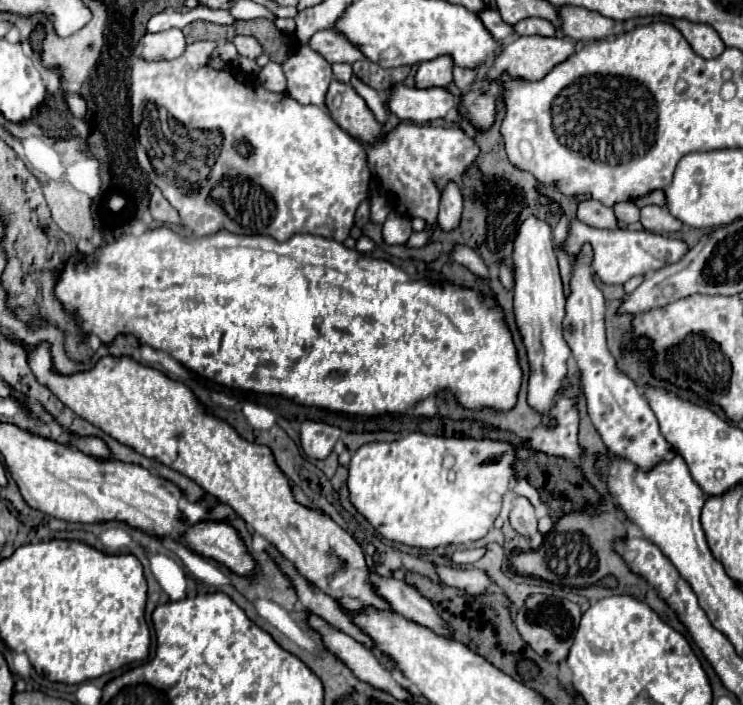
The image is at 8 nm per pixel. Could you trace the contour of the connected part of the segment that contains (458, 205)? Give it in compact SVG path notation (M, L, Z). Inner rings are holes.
M446 183L446 187L440 191L440 211L438 211L438 223L442 229L450 231L458 227L462 215L462 193L458 183Z

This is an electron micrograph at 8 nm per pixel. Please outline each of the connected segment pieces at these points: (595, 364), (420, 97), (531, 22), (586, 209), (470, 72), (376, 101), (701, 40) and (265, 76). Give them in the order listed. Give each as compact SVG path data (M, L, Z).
M584 245L576 257L572 257L572 277L570 277L570 293L566 297L566 317L564 317L564 339L572 351L574 363L580 371L580 381L584 389L584 397L588 401L588 415L600 433L604 445L620 455L636 463L640 469L652 469L662 459L672 457L672 445L662 437L660 427L656 423L656 415L648 407L636 383L618 369L616 359L610 355L606 347L606 331L604 331L604 297L602 291L594 283L592 273L592 247Z
M400 83L390 87L386 93L386 105L394 115L398 115L402 121L414 121L420 125L444 119L448 111L456 107L456 97L448 89L440 87L416 89Z
M528 17L522 19L520 23L514 25L518 35L546 35L546 37L554 37L554 25L546 19L540 17Z
M582 199L578 203L578 219L596 229L618 229L614 211L594 199Z
M454 67L454 85L460 91L464 91L474 79L476 79L476 69L460 69L460 67Z
M352 75L350 79L350 85L358 91L358 94L366 101L370 111L374 113L374 117L380 121L380 123L386 123L386 107L384 107L384 100L381 95L372 87L360 83L360 79L356 79L356 75Z
M670 19L670 23L682 31L682 35L692 45L692 49L704 59L714 59L726 49L724 41L716 33L716 29L710 25L692 23L686 19Z
M270 61L266 67L262 67L260 73L258 73L258 81L268 91L274 91L274 93L284 93L286 91L286 77L284 77L284 71L278 63Z

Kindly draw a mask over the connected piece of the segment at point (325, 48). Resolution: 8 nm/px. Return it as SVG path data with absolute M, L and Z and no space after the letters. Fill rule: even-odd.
M328 29L328 31L318 31L310 39L310 47L318 51L328 63L349 63L364 60L362 51L352 45L340 31Z

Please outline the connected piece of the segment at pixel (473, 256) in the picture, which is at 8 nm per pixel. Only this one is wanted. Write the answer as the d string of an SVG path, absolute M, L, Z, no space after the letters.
M454 245L454 249L448 253L448 257L464 267L468 267L474 275L478 277L488 277L488 267L484 265L484 261L478 257L476 251L472 251L466 245Z

